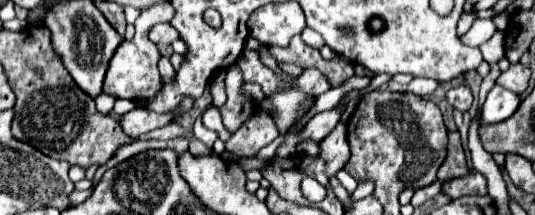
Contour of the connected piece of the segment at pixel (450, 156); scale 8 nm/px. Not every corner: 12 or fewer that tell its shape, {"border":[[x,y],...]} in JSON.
{"border":[[449,131],[447,157],[439,181],[469,173],[459,133]]}

